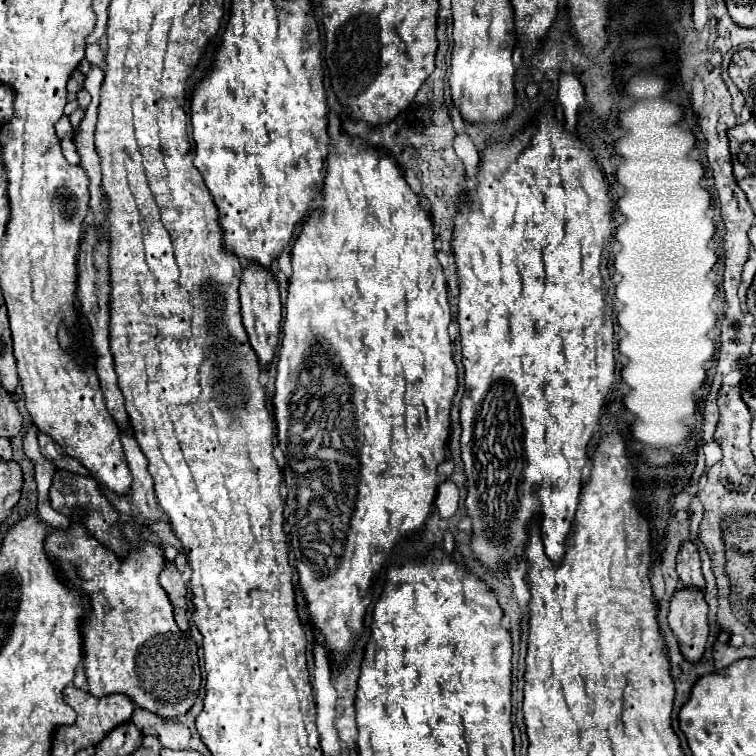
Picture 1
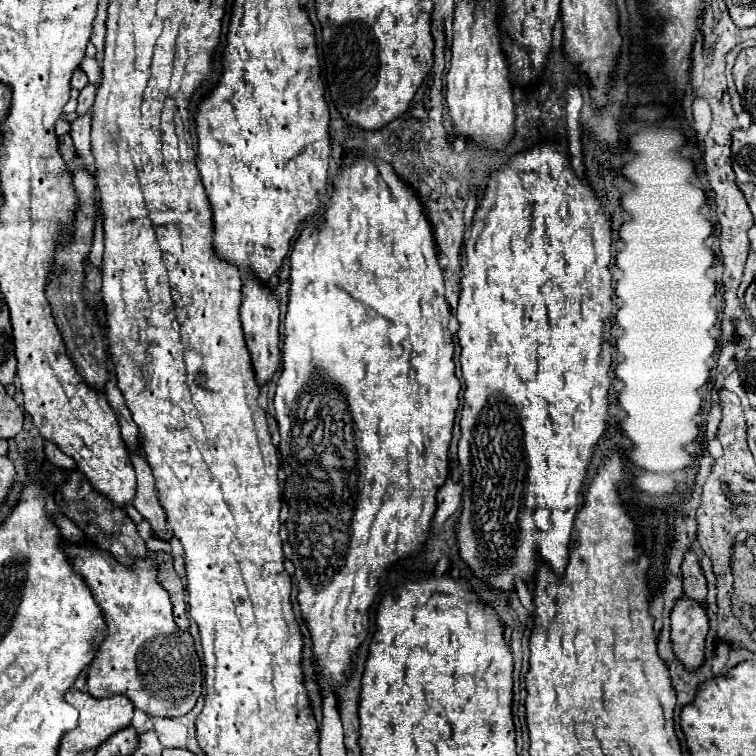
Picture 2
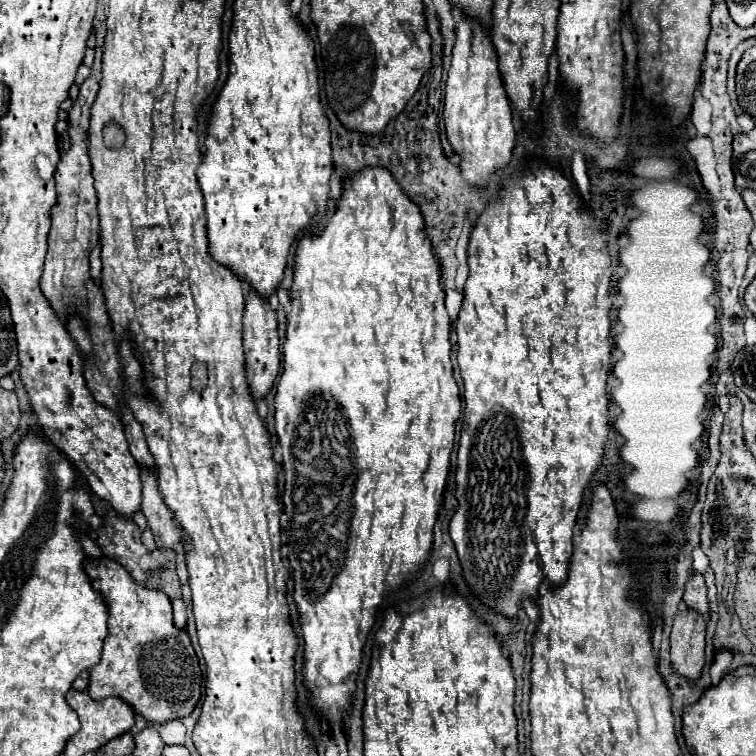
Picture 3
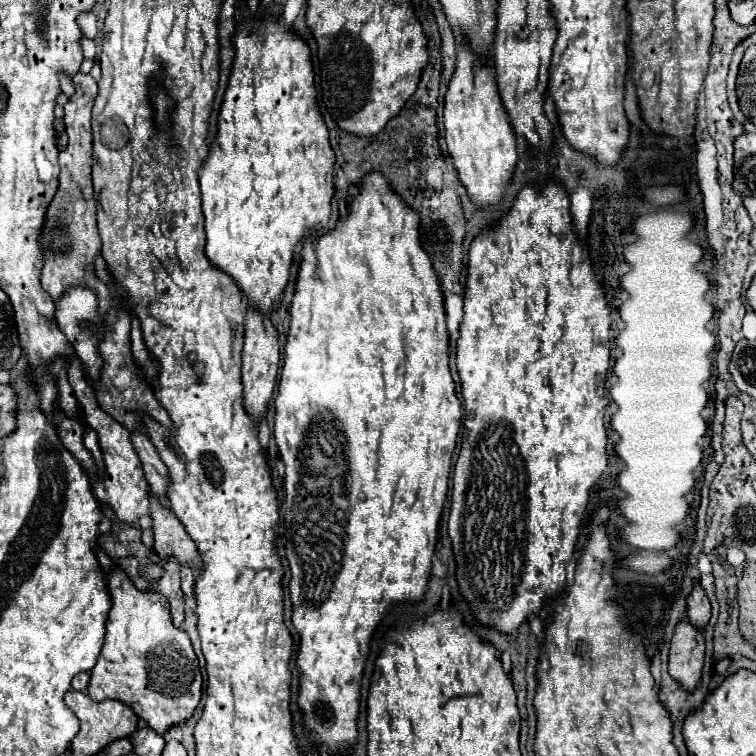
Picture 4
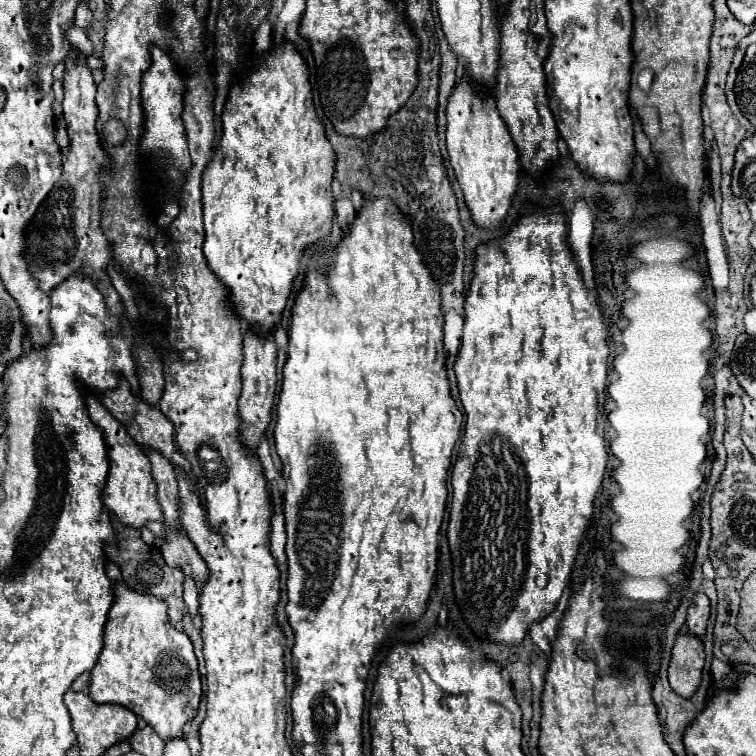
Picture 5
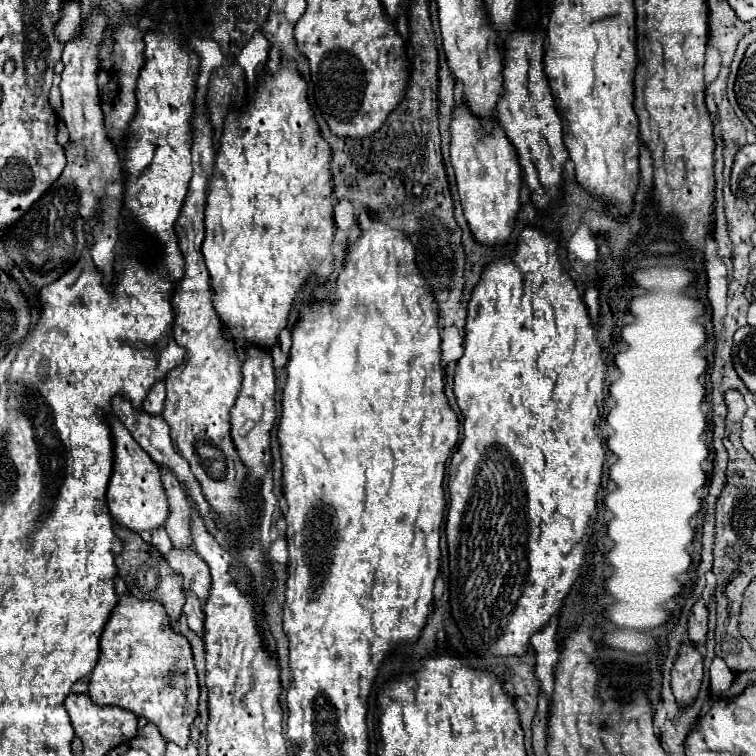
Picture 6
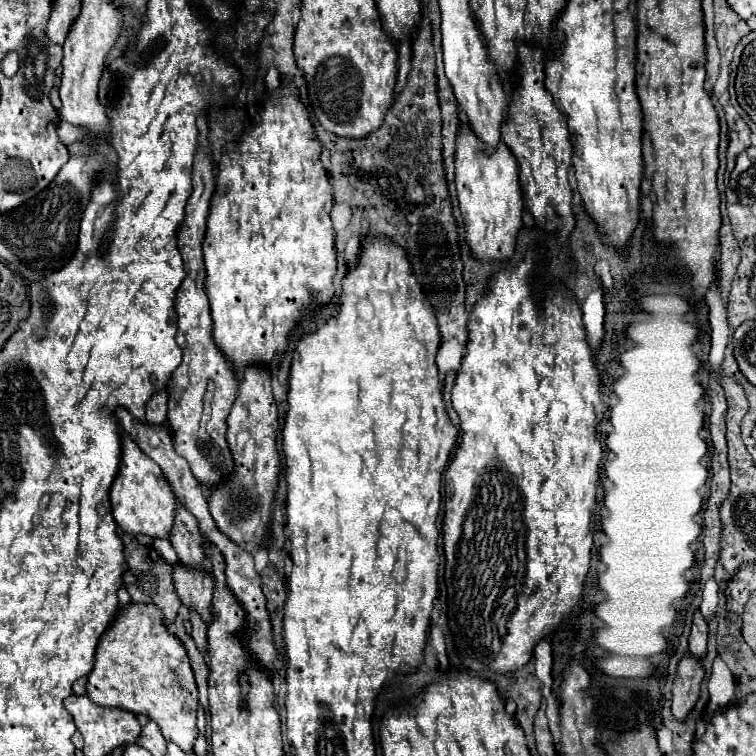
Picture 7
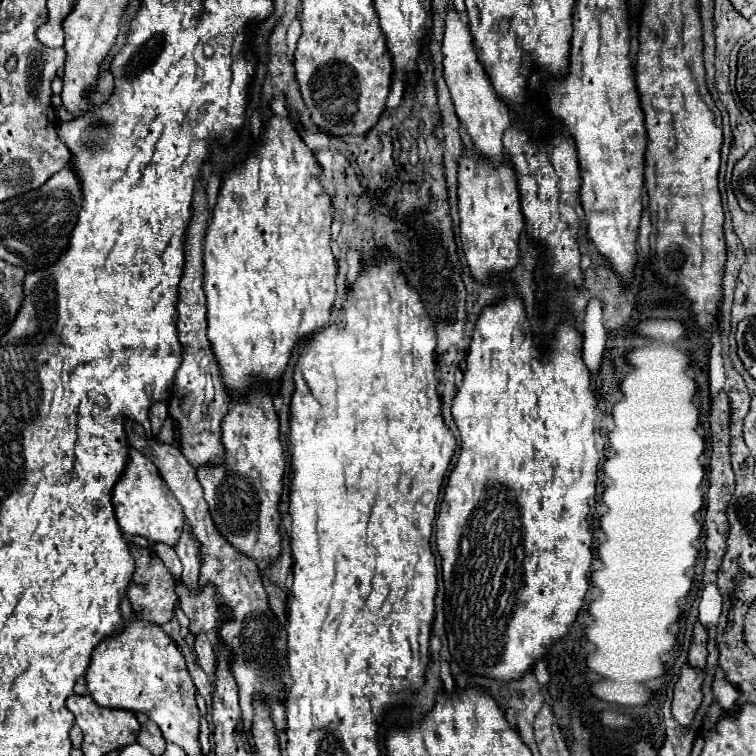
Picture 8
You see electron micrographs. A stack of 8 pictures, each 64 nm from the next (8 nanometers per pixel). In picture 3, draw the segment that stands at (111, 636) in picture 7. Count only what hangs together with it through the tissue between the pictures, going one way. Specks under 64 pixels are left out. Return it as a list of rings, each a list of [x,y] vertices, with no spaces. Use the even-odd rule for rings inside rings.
[[[110,558],[90,560],[86,572],[108,606],[108,636],[100,662],[90,670],[88,694],[94,700],[108,696],[122,698],[150,724],[190,716],[202,696],[202,672],[188,632],[176,628],[172,622],[168,596],[136,584],[136,580]]]

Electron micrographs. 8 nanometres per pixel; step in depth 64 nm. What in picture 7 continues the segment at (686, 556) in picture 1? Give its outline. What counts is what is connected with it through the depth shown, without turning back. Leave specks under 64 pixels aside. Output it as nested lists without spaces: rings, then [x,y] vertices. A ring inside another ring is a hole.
[[[696,610],[690,632],[690,654],[694,654],[698,660],[706,656],[706,640],[708,640],[708,626],[704,616],[700,616],[700,610]]]

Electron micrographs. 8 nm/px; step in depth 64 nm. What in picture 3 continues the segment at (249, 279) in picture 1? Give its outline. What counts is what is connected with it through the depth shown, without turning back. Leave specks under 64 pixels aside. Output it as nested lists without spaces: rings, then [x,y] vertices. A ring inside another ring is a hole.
[[[252,288],[246,294],[244,308],[244,358],[246,358],[246,382],[252,390],[252,398],[258,402],[266,398],[280,370],[280,340],[278,340],[278,320],[276,312],[270,308],[268,300],[260,298]]]

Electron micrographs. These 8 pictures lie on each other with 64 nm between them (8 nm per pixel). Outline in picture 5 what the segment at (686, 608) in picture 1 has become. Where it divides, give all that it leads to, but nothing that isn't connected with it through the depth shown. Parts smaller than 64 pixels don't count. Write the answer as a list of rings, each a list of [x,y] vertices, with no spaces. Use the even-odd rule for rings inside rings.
[[[694,634],[678,636],[668,668],[672,690],[682,698],[692,698],[700,686],[704,666],[704,646]]]

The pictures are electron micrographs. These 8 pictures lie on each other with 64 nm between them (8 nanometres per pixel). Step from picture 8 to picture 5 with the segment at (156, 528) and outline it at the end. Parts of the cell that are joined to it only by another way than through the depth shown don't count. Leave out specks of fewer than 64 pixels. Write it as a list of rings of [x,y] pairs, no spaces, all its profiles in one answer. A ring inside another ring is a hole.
[[[88,394],[88,414],[98,424],[106,436],[108,444],[108,458],[110,458],[110,472],[108,484],[102,492],[102,502],[118,516],[118,520],[132,528],[144,528],[152,520],[162,520],[164,512],[156,496],[156,482],[152,480],[150,460],[146,452],[128,436],[124,424],[120,424],[100,402],[96,396]]]

